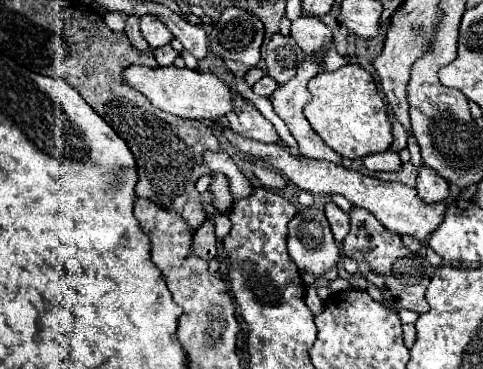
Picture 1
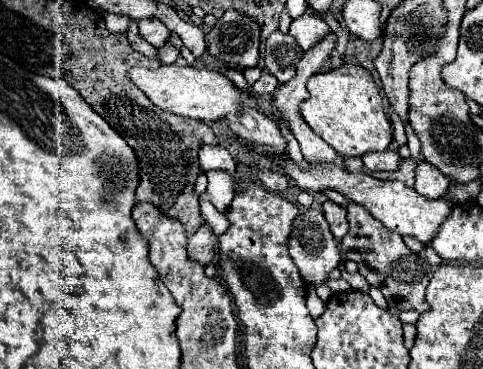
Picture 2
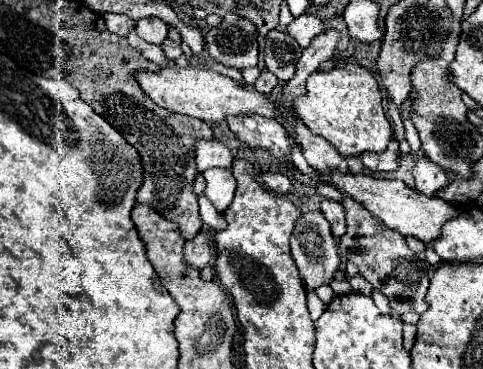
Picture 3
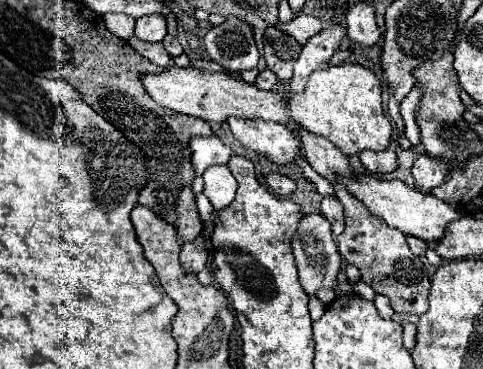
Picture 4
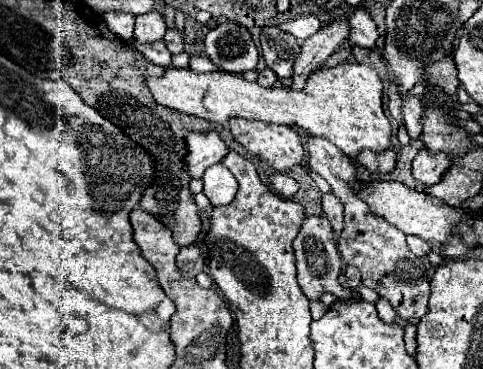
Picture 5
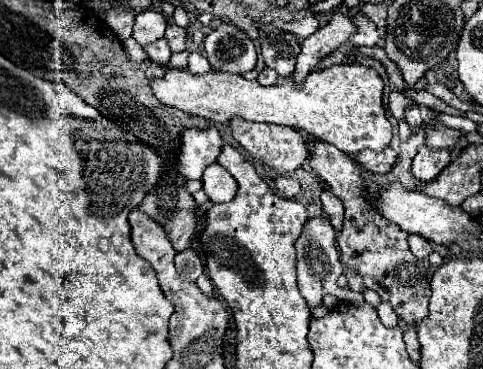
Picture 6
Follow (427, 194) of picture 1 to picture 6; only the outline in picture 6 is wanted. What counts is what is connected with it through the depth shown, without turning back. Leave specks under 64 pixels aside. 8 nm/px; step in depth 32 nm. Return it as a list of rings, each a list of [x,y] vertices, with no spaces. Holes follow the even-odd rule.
[[[426,144],[418,148],[418,154],[412,162],[412,172],[418,180],[434,180],[436,174],[452,160],[452,154],[448,148],[428,148]]]

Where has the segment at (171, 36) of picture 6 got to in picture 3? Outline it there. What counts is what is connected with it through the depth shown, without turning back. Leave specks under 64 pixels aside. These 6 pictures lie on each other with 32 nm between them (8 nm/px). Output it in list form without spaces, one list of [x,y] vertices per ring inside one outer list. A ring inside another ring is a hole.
[[[166,38],[166,40],[162,42],[162,48],[164,48],[168,60],[176,60],[176,58],[182,56],[182,48],[180,48],[180,44],[176,44],[176,42],[170,40],[170,38]]]

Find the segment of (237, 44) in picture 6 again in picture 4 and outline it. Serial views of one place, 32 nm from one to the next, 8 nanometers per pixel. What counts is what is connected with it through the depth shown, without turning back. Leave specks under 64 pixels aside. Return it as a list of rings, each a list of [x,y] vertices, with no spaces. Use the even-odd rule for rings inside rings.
[[[230,16],[224,24],[214,26],[204,36],[206,52],[228,72],[244,72],[256,68],[258,48],[252,36],[254,34],[248,24]]]

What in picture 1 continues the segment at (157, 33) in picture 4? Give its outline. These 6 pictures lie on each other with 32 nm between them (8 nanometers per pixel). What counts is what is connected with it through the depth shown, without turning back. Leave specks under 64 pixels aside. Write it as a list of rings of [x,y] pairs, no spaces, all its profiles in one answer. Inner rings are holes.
[[[142,16],[140,32],[152,48],[160,48],[164,44],[170,44],[170,40],[172,40],[172,32],[156,16]]]

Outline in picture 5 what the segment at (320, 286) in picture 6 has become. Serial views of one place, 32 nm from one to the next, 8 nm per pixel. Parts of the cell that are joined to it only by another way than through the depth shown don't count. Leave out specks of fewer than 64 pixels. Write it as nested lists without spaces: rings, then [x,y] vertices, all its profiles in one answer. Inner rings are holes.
[[[308,216],[300,228],[300,234],[294,240],[294,254],[296,254],[296,268],[298,268],[298,284],[300,290],[308,300],[320,300],[325,292],[332,293],[338,299],[362,300],[357,293],[350,289],[342,288],[338,284],[338,276],[342,272],[340,252],[336,248],[336,234],[324,216]]]

